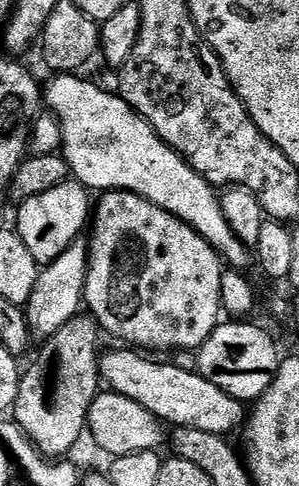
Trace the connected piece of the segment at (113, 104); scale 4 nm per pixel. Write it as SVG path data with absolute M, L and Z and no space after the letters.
M77 73L58 74L50 83L44 86L44 102L49 113L58 119L58 127L62 129L61 155L66 159L71 175L86 187L87 191L109 192L111 190L127 190L129 194L140 196L161 210L166 210L173 218L179 218L186 226L190 226L213 250L217 250L231 267L242 268L248 258L248 246L241 238L237 238L224 220L224 212L220 205L219 195L215 187L202 179L185 158L176 153L164 140L158 138L158 133L130 108L117 93L109 94L101 90L94 82L85 82L78 78Z

